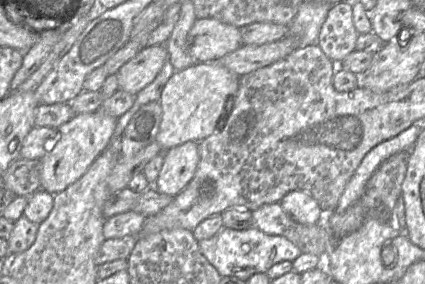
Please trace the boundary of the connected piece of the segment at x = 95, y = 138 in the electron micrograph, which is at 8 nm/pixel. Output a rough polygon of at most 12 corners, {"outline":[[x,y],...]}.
{"outline":[[77,114],[41,159],[41,189],[78,180],[114,138],[117,118]]}

